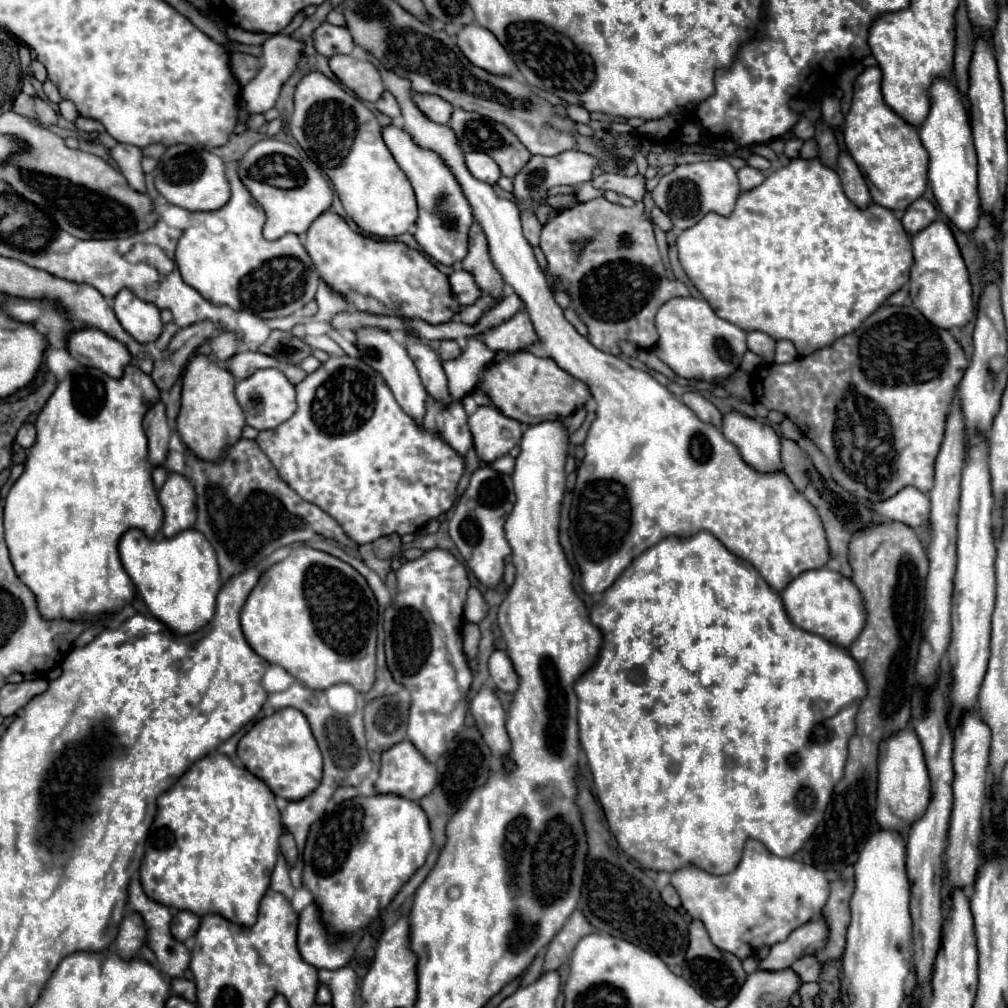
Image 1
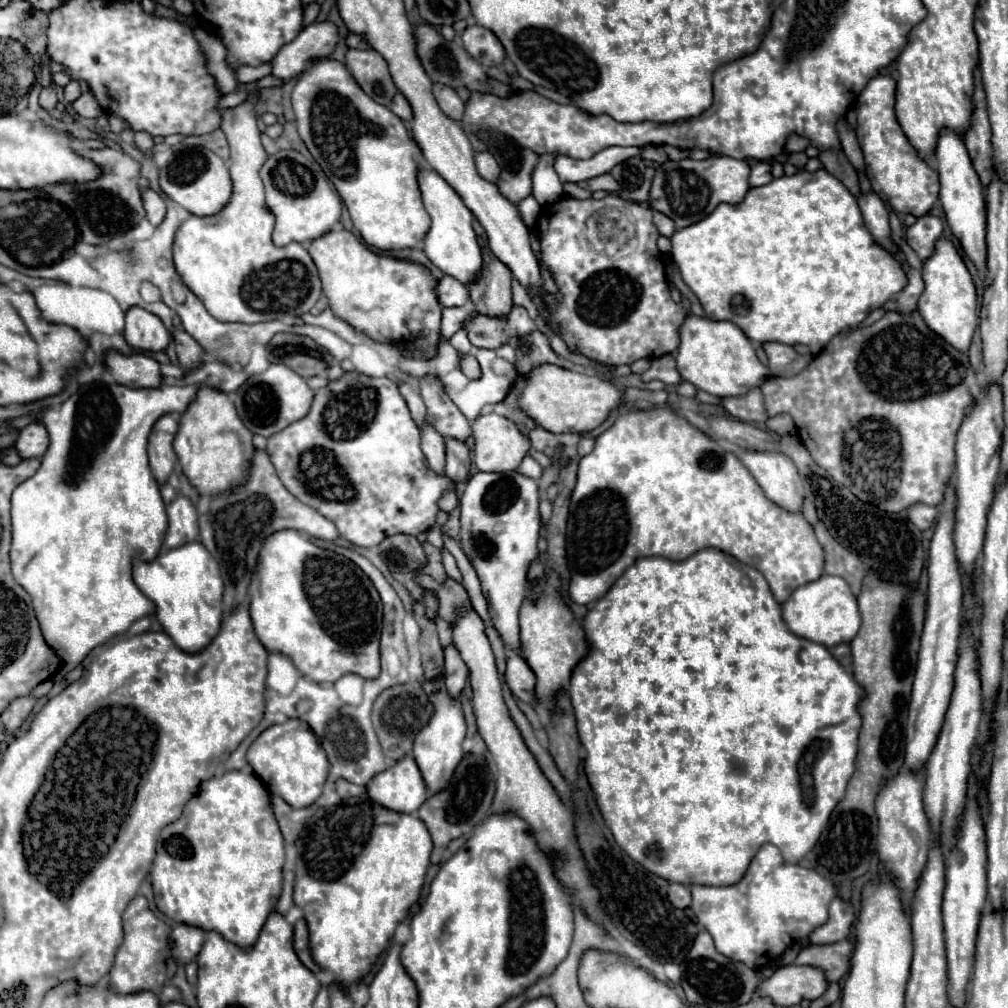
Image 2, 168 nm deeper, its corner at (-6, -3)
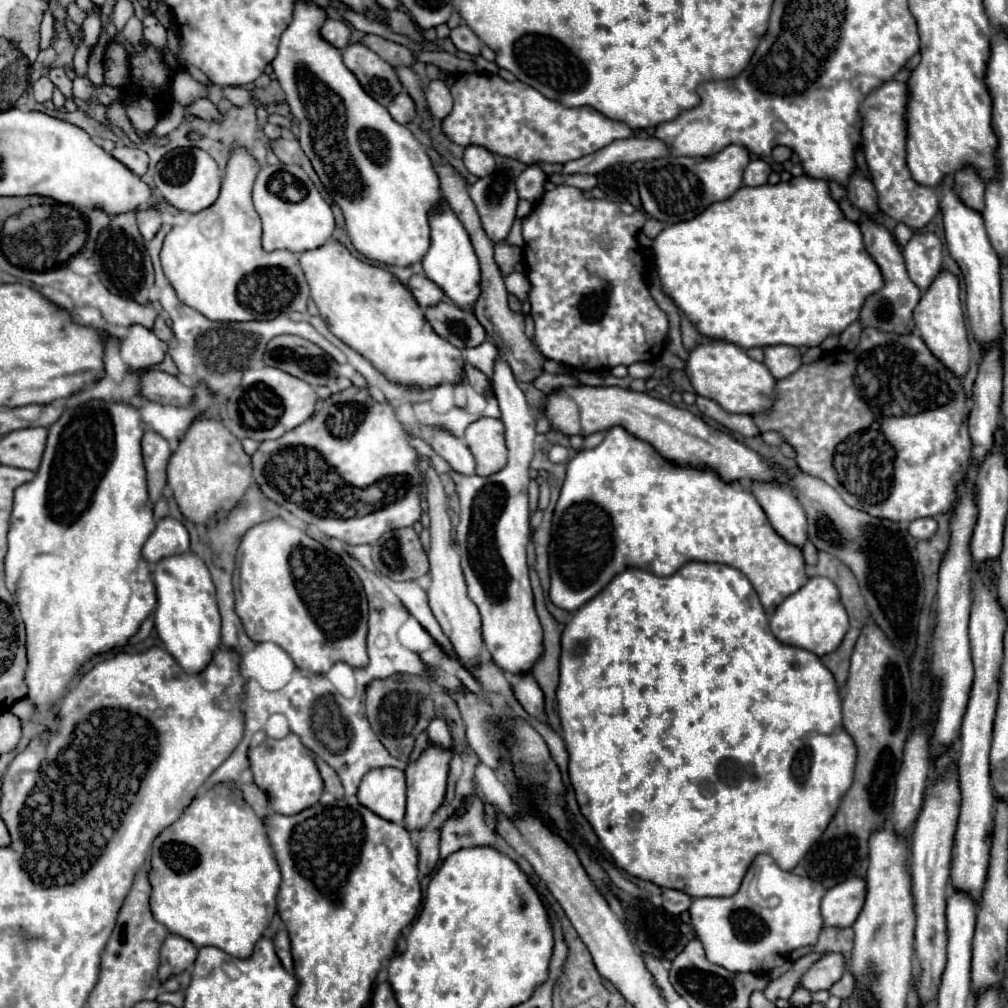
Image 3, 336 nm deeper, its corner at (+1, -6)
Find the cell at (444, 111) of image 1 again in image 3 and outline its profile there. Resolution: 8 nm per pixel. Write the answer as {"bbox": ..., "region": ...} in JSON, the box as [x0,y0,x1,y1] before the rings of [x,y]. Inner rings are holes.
{"bbox":[425,80,453,118],"region":[[[431,80],[429,82],[429,88],[427,88],[427,94],[425,94],[425,100],[427,100],[427,108],[429,112],[435,116],[435,118],[445,118],[449,114],[449,110],[453,108],[453,98],[449,94],[449,88],[443,80]]]}

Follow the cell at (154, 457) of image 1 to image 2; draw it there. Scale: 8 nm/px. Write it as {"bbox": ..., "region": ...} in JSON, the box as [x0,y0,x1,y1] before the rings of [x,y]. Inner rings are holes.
{"bbox":[148,415,178,485],"region":[[[162,415],[150,433],[148,441],[148,457],[150,457],[150,467],[160,485],[166,483],[168,475],[174,471],[174,465],[178,461],[174,453],[174,435],[178,431],[178,421],[172,415]]]}

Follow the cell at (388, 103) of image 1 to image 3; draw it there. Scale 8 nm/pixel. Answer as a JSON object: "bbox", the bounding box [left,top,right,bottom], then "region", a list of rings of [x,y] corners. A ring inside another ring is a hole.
{"bbox":[387,92,417,124],"region":[[[401,92],[397,98],[393,98],[393,102],[387,106],[387,110],[393,116],[393,120],[399,124],[409,124],[411,120],[417,118],[417,106],[407,92]]]}

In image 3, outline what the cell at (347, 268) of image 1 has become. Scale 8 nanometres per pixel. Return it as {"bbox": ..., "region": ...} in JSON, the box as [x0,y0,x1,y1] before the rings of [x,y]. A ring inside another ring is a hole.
{"bbox":[299,240,463,390],"region":[[[331,240],[317,250],[307,250],[299,256],[303,274],[309,282],[311,298],[319,308],[319,316],[325,320],[329,330],[341,338],[347,346],[353,346],[363,358],[369,358],[377,370],[389,378],[389,382],[405,384],[411,388],[429,390],[439,384],[461,384],[463,382],[463,356],[461,350],[453,344],[445,342],[441,336],[433,332],[429,322],[425,322],[423,310],[417,306],[413,294],[409,294],[407,286],[403,286],[393,274],[383,268],[371,266],[355,258],[343,244]]]}

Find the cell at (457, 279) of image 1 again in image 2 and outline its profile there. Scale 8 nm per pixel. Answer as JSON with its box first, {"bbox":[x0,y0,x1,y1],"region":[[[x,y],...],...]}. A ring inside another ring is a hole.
{"bbox":[436,275,470,307],"region":[[[448,275],[438,281],[436,293],[438,293],[438,299],[440,299],[442,307],[462,307],[470,299],[468,285],[460,283],[458,279],[448,277]]]}

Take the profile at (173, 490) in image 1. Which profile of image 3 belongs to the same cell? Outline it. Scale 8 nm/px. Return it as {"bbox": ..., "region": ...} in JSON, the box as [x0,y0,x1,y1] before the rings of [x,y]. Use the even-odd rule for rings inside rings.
{"bbox":[141,516,189,566],"region":[[[167,516],[157,522],[153,534],[141,550],[141,556],[145,562],[155,566],[163,558],[185,552],[189,552],[189,532],[181,522]]]}

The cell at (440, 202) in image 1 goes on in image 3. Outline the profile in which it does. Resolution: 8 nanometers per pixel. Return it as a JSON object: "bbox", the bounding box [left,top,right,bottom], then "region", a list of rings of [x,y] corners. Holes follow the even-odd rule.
{"bbox":[423,204,479,308],"region":[[[441,204],[431,214],[431,246],[423,258],[423,270],[425,276],[435,282],[445,296],[455,302],[459,308],[471,308],[475,300],[479,298],[479,262],[473,254],[471,240],[459,222],[459,218],[451,212],[449,206]]]}

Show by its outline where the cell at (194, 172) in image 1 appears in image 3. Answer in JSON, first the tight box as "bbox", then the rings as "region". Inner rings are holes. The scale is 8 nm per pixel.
{"bbox":[155,148,221,212],"region":[[[175,148],[161,158],[155,170],[155,188],[161,196],[181,212],[201,212],[209,208],[221,190],[221,176],[217,162],[199,148]]]}

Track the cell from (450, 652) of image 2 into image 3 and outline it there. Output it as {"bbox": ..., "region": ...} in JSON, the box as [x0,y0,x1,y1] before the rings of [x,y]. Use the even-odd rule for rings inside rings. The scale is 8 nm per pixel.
{"bbox":[427,718,453,750],"region":[[[435,718],[435,720],[427,726],[427,736],[429,736],[429,742],[431,742],[433,746],[441,746],[441,748],[445,748],[445,750],[449,750],[449,748],[453,746],[451,734],[449,734],[449,730],[447,730],[447,724],[445,724],[443,720],[439,720],[439,718]]]}

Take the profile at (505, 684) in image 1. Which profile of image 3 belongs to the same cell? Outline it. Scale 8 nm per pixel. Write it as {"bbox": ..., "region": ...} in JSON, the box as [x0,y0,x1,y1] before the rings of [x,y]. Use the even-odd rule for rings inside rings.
{"bbox":[513,674,547,722],"region":[[[531,674],[519,676],[519,682],[513,686],[513,692],[529,716],[533,716],[541,722],[547,722],[543,692]]]}

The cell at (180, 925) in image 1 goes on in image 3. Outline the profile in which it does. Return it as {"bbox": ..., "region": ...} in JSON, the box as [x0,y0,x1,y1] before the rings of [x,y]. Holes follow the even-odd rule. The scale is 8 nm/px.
{"bbox":[159,934,197,984],"region":[[[169,934],[161,948],[161,964],[159,964],[159,982],[163,984],[167,978],[181,974],[187,966],[191,966],[197,958],[197,948],[175,934]]]}

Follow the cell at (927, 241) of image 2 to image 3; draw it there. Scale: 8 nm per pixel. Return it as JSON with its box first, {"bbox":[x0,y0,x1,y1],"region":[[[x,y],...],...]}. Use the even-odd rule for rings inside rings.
{"bbox":[903,234,941,292],"region":[[[915,234],[903,248],[909,278],[925,292],[941,272],[941,240],[931,234]]]}

